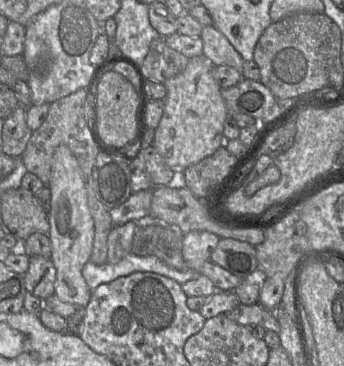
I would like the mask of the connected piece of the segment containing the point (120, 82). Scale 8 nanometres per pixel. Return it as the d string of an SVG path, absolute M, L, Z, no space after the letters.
M109 70L100 78L97 92L98 129L102 139L118 147L136 143L140 134L140 100L132 83L123 75Z

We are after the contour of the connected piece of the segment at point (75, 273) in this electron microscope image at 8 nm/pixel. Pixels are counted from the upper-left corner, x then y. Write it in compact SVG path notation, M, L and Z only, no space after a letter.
M59 145L54 151L51 175L46 186L51 194L47 215L50 224L50 259L56 268L55 295L64 302L86 307L92 291L82 275L82 268L91 257L94 220L88 205L82 171L76 157L66 145Z

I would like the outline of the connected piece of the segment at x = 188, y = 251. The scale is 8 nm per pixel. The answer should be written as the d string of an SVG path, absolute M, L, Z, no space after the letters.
M191 231L184 234L182 257L187 270L195 270L200 273L200 268L210 260L219 240L220 237L208 231Z

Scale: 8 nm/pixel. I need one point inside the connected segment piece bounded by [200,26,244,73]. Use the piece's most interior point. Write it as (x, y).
(217, 49)

